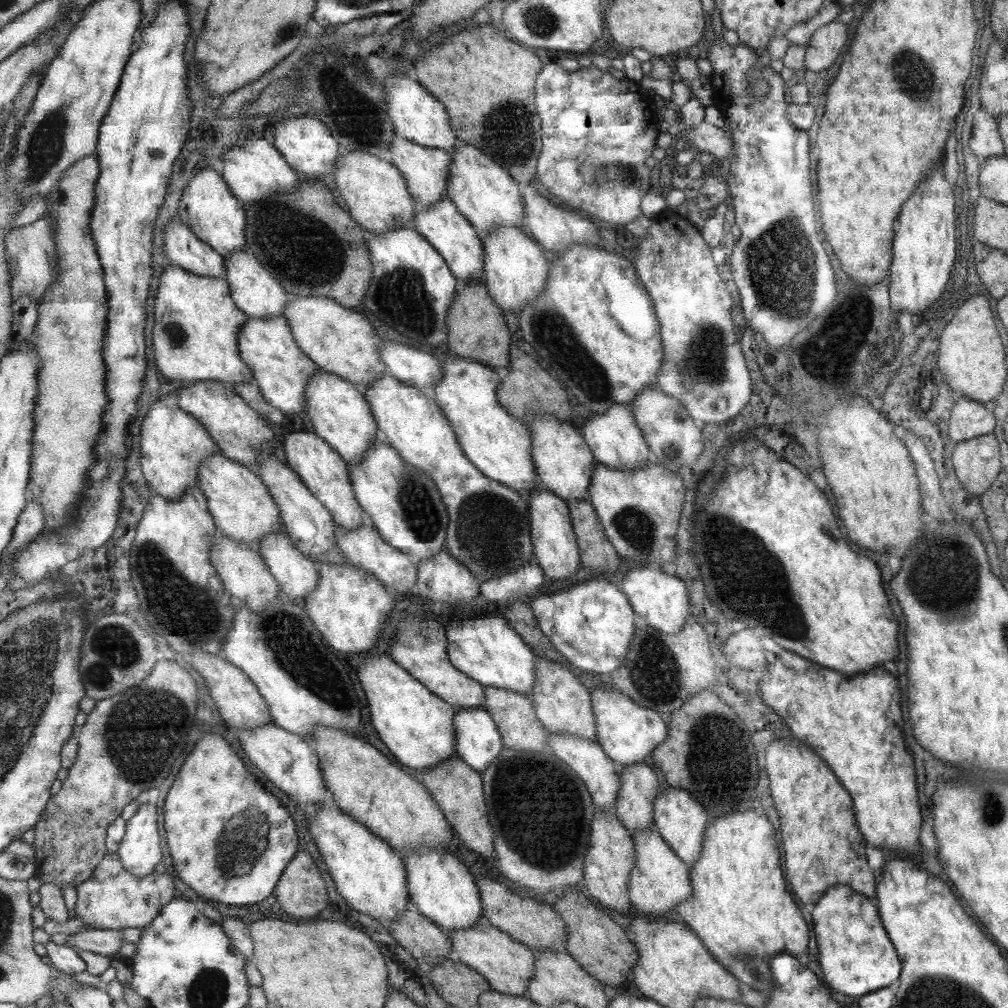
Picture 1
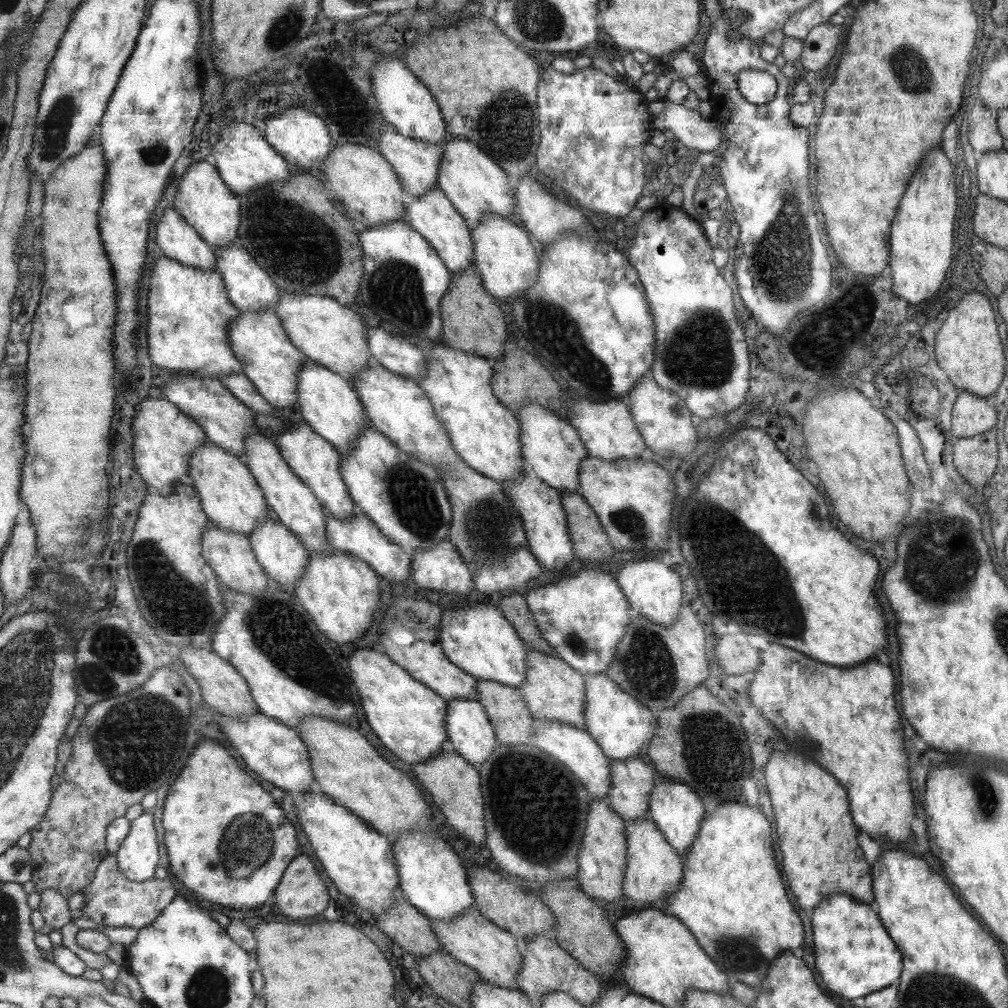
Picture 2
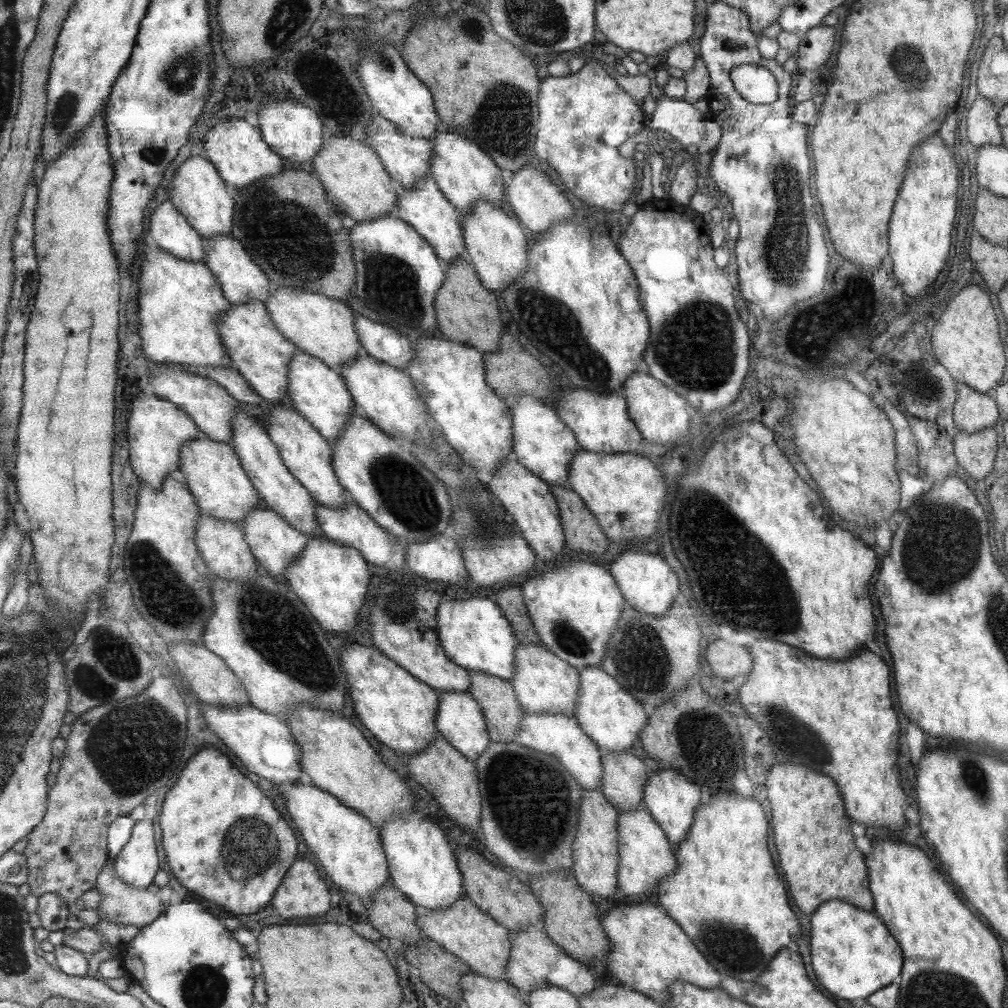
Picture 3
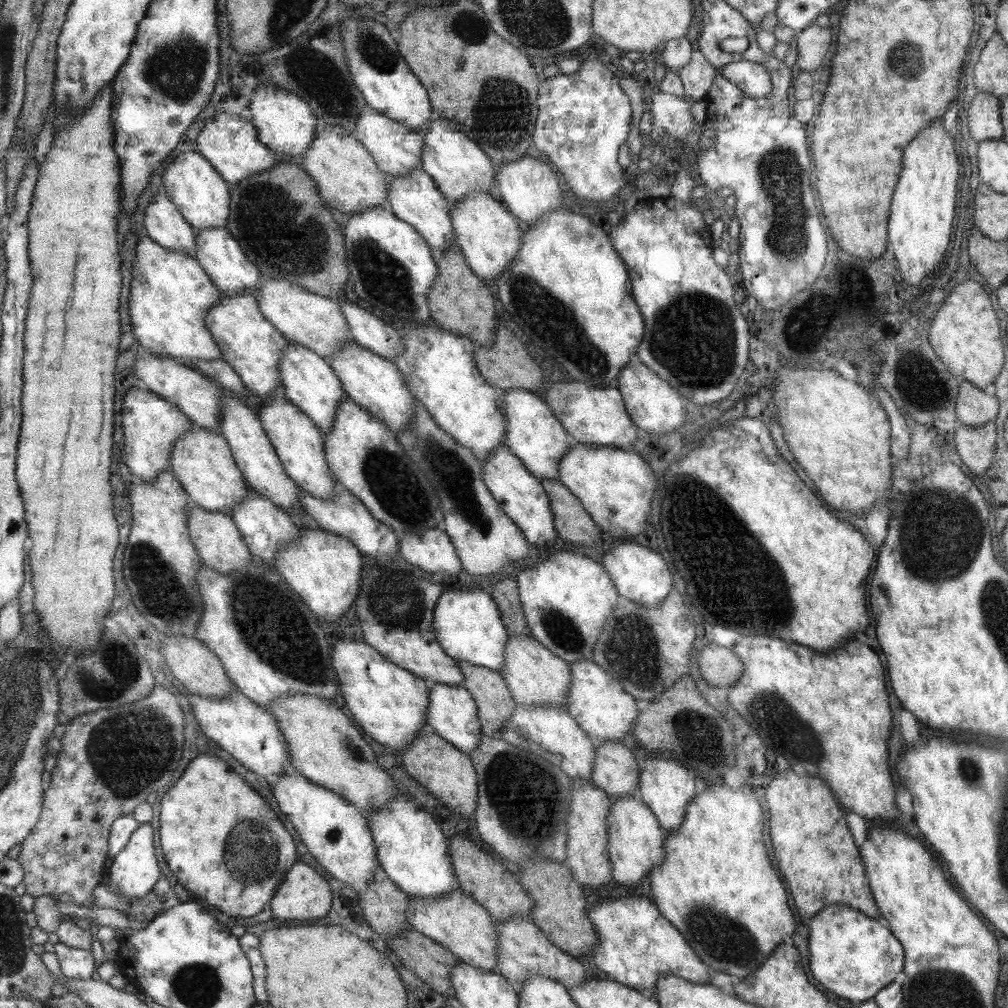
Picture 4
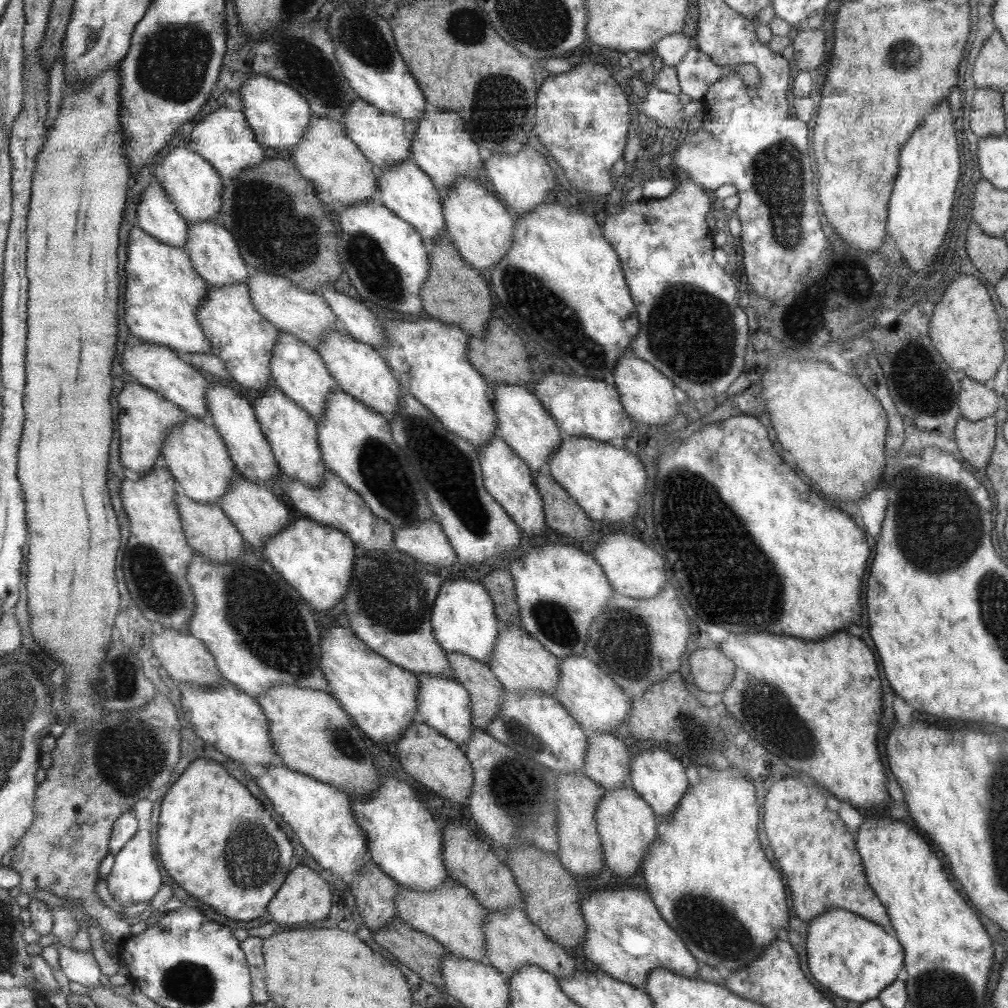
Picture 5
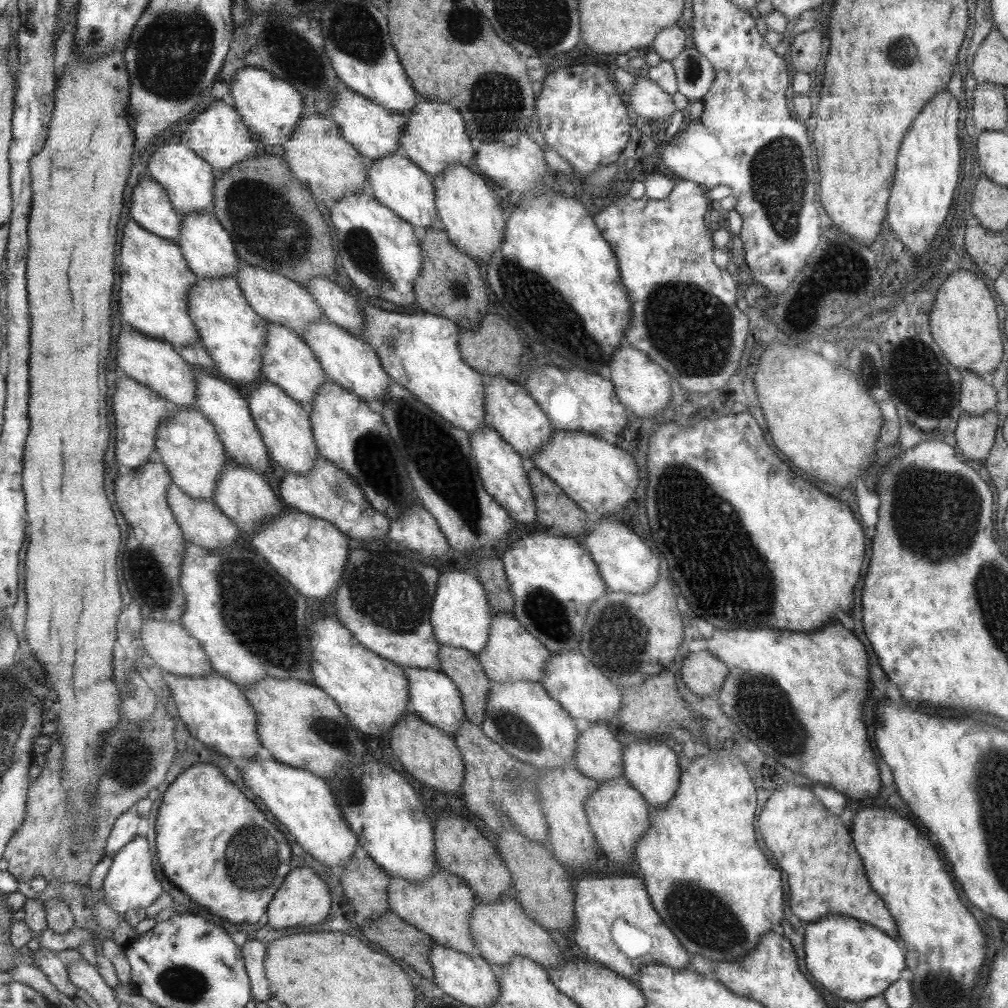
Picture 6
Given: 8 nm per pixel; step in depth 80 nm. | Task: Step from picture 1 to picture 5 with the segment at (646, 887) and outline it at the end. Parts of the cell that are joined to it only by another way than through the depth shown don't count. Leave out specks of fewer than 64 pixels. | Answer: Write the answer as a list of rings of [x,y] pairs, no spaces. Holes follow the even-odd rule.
[[[629,785],[607,790],[596,808],[596,829],[604,851],[604,864],[619,878],[631,878],[641,869],[646,850],[656,839],[659,820],[647,803]]]

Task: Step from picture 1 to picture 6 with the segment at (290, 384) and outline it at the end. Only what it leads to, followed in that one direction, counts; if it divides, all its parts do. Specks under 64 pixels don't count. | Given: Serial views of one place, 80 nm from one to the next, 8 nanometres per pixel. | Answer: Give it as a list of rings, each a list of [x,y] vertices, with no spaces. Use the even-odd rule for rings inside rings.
[[[237,277],[200,278],[189,297],[189,314],[196,322],[202,338],[201,344],[209,351],[218,370],[235,382],[261,383],[264,379],[264,352],[268,341],[268,320],[251,306]]]

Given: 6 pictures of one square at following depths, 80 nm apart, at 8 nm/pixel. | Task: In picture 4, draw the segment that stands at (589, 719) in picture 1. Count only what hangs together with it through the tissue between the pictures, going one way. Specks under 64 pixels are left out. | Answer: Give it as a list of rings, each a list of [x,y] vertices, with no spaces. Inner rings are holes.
[[[510,633],[505,658],[507,658],[507,663],[505,663],[501,674],[508,682],[516,704],[524,704],[524,706],[554,704],[565,707],[566,694],[568,694],[570,682],[572,682],[572,672],[570,666],[563,659],[557,658],[532,636],[527,637],[523,634],[512,633]]]

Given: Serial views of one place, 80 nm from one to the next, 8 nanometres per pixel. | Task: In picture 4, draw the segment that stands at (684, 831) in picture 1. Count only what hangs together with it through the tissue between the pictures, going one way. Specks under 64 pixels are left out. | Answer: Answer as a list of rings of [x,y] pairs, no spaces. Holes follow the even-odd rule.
[[[655,753],[653,757],[643,761],[641,774],[638,776],[636,796],[656,815],[657,822],[660,823],[664,832],[676,832],[684,824],[686,806],[691,803],[691,799],[695,796],[695,784],[689,778],[684,766],[677,766],[671,760],[669,762],[657,760],[657,755],[658,753]]]

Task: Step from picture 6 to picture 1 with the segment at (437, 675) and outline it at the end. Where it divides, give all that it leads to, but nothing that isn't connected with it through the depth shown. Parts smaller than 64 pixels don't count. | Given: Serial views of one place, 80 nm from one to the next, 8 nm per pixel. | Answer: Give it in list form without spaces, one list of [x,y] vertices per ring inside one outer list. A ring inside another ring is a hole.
[[[484,707],[457,710],[457,757],[482,773],[500,757],[504,738],[493,715]]]

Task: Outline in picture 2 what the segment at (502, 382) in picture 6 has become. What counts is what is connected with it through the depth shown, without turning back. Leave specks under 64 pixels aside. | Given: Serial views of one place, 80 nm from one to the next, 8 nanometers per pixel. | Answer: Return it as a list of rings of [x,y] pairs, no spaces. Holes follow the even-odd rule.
[[[527,404],[516,413],[520,426],[524,466],[547,486],[559,492],[577,492],[580,488],[580,466],[588,456],[577,430],[538,404]]]

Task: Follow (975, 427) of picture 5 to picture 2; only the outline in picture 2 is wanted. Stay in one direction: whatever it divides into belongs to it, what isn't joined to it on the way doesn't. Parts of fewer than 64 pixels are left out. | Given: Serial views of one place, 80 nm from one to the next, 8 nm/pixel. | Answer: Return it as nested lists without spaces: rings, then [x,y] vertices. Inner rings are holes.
[[[993,428],[971,438],[955,438],[952,442],[952,462],[957,474],[973,488],[982,489],[996,472],[995,431]]]

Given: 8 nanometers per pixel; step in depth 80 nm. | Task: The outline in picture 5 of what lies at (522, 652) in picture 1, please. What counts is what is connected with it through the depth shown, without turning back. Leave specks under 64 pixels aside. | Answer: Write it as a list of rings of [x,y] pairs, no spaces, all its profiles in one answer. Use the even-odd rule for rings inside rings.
[[[449,580],[441,588],[436,600],[432,625],[440,645],[446,653],[469,655],[479,662],[491,663],[496,649],[502,622],[496,611],[496,604],[483,584],[467,580]]]

